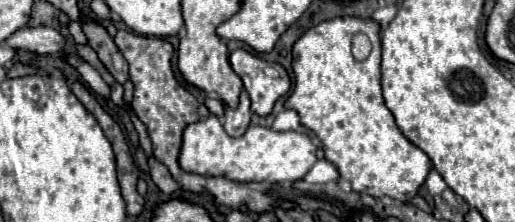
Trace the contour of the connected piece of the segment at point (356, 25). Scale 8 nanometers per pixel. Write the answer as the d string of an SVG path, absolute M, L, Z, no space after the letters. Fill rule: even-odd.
M338 17L332 21L322 21L316 27L308 29L294 43L294 49L292 49L292 59L294 59L292 67L294 67L296 85L294 85L292 95L286 99L284 107L294 109L300 115L302 127L316 133L316 137L324 145L324 159L338 167L340 179L348 181L352 185L352 191L366 193L372 197L390 197L390 199L398 199L398 201L410 201L418 193L418 187L424 183L428 171L432 169L432 163L422 149L418 149L414 143L410 143L402 135L392 113L384 105L382 89L380 89L380 37L378 37L378 31L380 31L380 27L374 21L358 19L358 17ZM360 43L364 47L372 47L372 49L358 57L358 51L354 55L354 49L358 49Z

